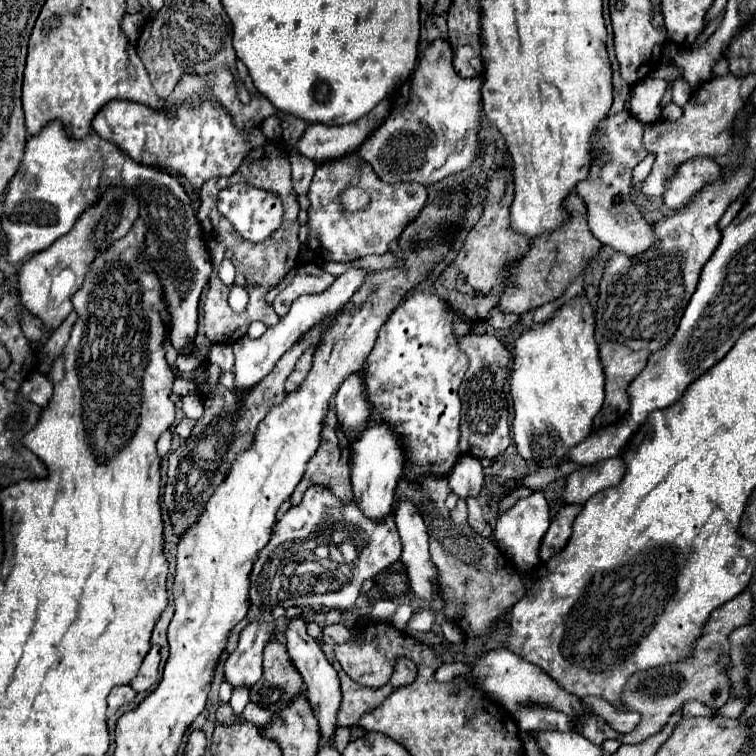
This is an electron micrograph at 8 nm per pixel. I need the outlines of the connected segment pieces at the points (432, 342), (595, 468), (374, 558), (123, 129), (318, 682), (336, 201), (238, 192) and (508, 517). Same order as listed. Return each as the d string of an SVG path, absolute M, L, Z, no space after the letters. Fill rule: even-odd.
M410 294L382 326L380 336L362 368L364 392L372 408L370 420L386 424L404 448L404 478L418 480L424 474L448 476L460 458L460 396L458 386L468 370L468 358L458 348L458 336L452 332L454 312L434 294Z
M610 458L596 462L592 466L582 466L566 478L560 498L566 504L586 504L594 494L616 486L624 476L624 462L620 458Z
M312 486L306 490L304 500L296 508L290 508L276 522L270 542L260 552L260 560L256 560L250 576L252 582L250 604L258 606L264 612L270 612L276 606L292 608L292 606L306 606L306 604L310 604L312 608L316 606L348 608L360 596L362 582L384 572L390 564L394 564L400 558L400 552L402 552L402 544L392 516L376 524L368 520L364 514L360 514L354 502L342 504L336 496L328 492L328 488Z
M112 100L102 106L92 118L92 130L100 138L114 142L120 150L124 150L132 160L140 164L144 160L146 166L162 166L176 170L188 184L194 184L196 192L206 180L214 176L232 176L232 172L236 172L242 164L244 156L254 146L264 144L260 128L252 132L236 128L230 116L210 102L204 102L198 108L184 106L178 112L164 114L154 112L138 102ZM176 148L180 152L178 158Z
M296 616L296 618L292 618L288 622L288 626L284 630L284 638L286 638L288 658L294 664L294 668L300 672L300 676L304 678L306 696L308 696L308 700L312 704L312 710L316 712L316 718L320 722L320 732L322 732L322 736L332 738L334 730L336 730L336 712L340 708L340 682L338 682L338 674L332 668L332 664L326 660L326 656L320 650L318 642L312 636L308 636L306 622L300 616Z
M358 152L326 164L318 164L308 188L308 198L312 202L308 208L308 248L324 260L334 262L350 262L368 254L386 254L406 224L420 214L426 204L426 196L426 188L416 182L384 184ZM348 188L364 188L370 194L370 204L364 210L344 212L340 196Z
M234 184L222 190L218 196L218 210L234 224L240 236L250 242L266 240L282 222L282 202L272 192L264 192L246 184Z
M536 490L530 496L518 500L512 510L508 510L506 514L500 516L492 538L494 538L496 546L502 550L502 554L508 556L514 562L518 572L528 572L528 570L532 570L534 566L540 564L538 548L540 548L540 540L546 534L550 523L549 505L544 498L544 492Z

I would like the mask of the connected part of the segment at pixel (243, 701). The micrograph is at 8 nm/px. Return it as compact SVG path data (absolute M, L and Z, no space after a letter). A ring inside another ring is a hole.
M236 688L232 692L232 698L230 698L230 706L236 714L240 714L244 710L244 706L248 704L248 688Z

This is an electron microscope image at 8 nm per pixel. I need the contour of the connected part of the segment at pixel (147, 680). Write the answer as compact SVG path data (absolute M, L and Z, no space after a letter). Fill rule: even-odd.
M152 644L150 652L146 654L140 670L138 670L138 676L132 680L132 688L136 692L144 692L144 690L150 690L152 686L158 684L158 666L160 666L160 648L158 644Z

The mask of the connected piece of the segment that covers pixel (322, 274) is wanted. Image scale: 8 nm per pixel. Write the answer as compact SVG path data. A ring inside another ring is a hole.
M304 264L296 268L296 274L292 282L276 296L274 300L274 310L284 316L290 310L290 304L302 296L302 294L320 294L324 292L336 278L328 274L322 266L316 264Z

